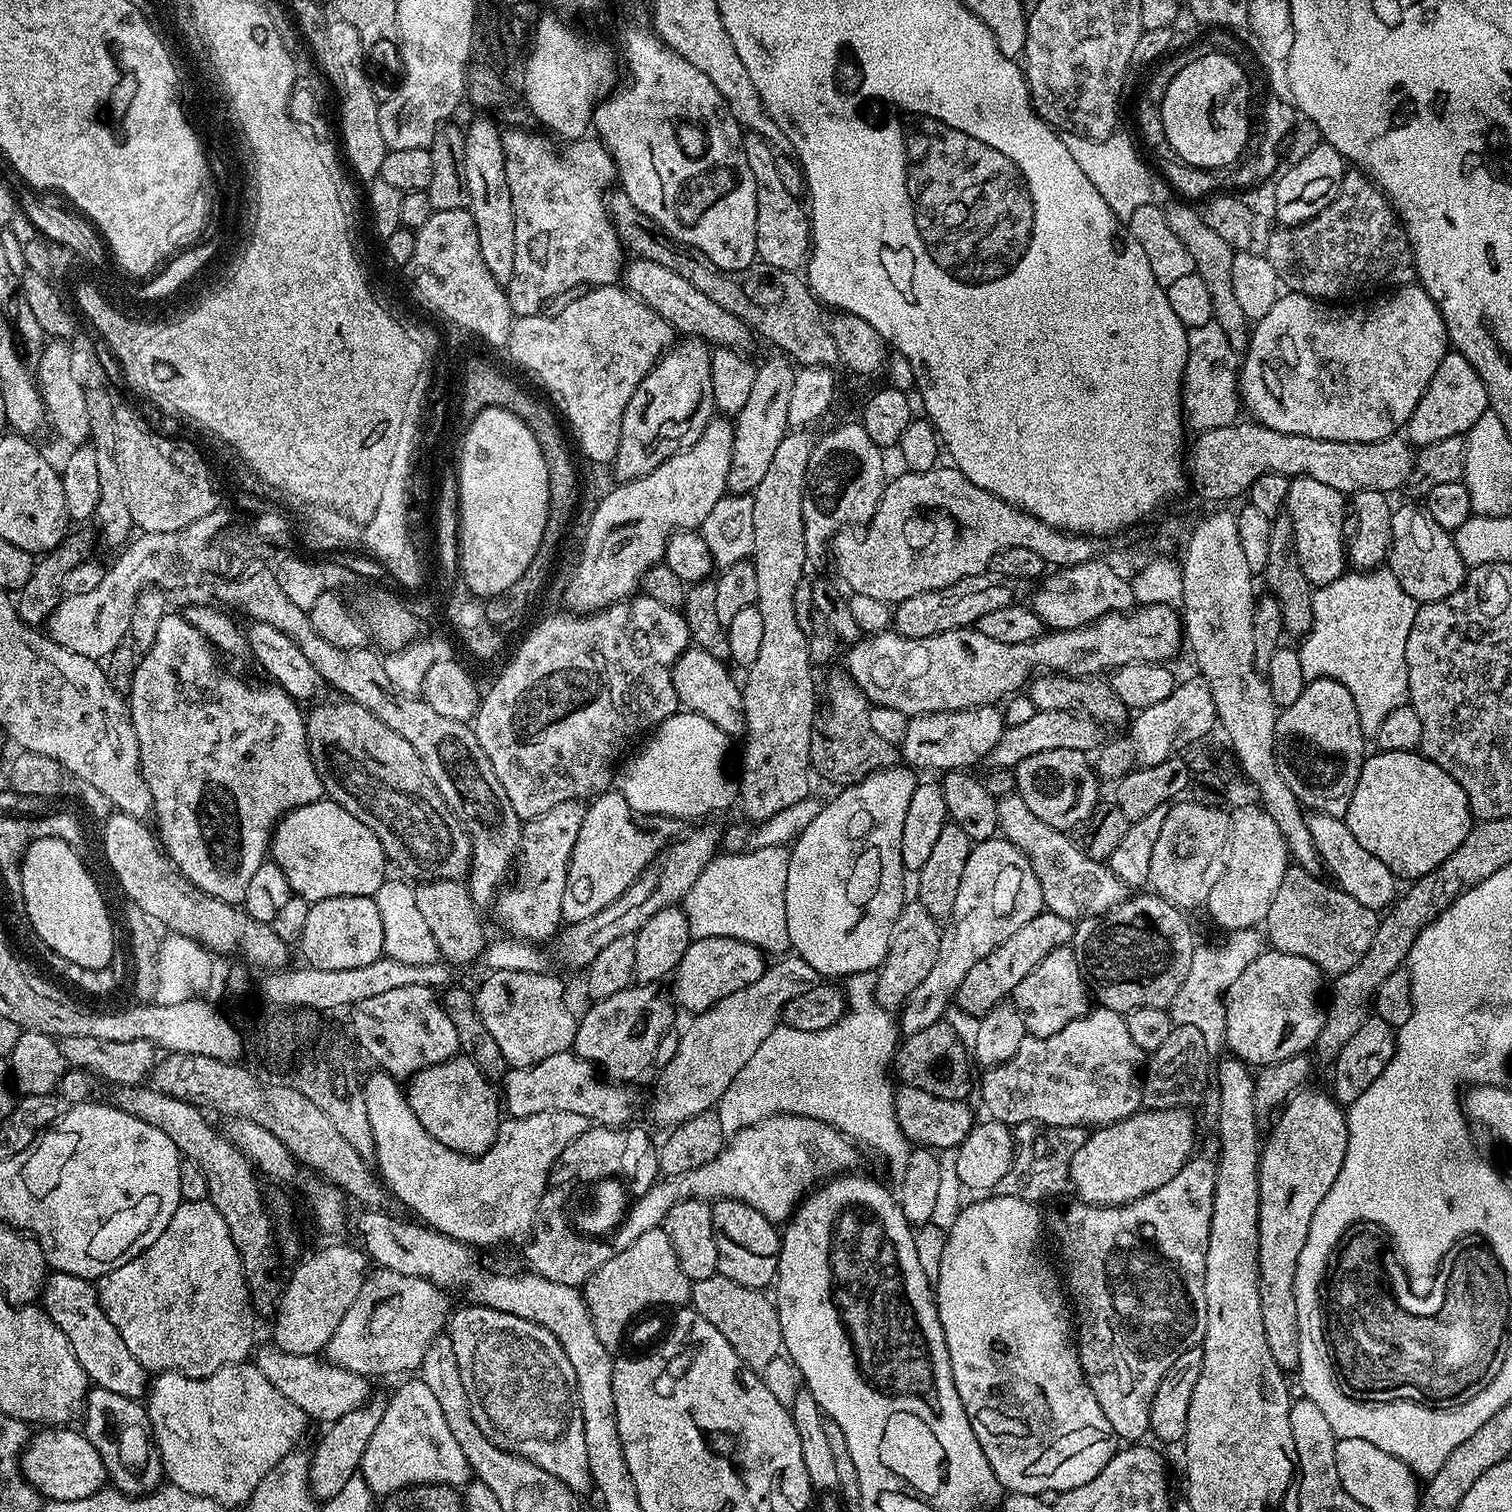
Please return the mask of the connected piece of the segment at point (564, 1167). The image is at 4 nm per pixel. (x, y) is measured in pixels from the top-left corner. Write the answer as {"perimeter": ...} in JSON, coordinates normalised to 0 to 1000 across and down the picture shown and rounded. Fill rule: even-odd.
{"perimeter":[[[390,745],[382,753],[380,753],[369,763],[368,770],[365,772],[364,778],[364,782],[376,783],[378,780],[390,780],[390,782],[397,781],[400,779],[411,779],[415,785],[415,788],[418,790],[428,788],[432,783],[435,782],[437,777],[437,763],[435,761],[435,755],[431,755],[430,749],[425,746],[418,746],[419,745]]]}

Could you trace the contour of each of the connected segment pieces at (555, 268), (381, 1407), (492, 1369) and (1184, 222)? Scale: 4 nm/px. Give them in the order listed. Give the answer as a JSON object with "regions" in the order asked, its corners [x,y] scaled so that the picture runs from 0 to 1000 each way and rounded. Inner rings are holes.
{"regions":[[[[336,83],[333,85],[331,93],[335,106],[335,120],[337,120],[337,131],[340,134],[340,184],[335,188],[336,199],[339,203],[339,210],[353,209],[358,206],[357,204],[364,196],[370,196],[372,193],[378,194],[379,192],[386,191],[387,189],[399,189],[401,188],[407,188],[411,185],[414,177],[414,165],[410,161],[409,155],[407,154],[407,149],[405,144],[403,142],[403,136],[401,134],[401,128],[405,124],[408,118],[407,108],[405,106],[405,103],[402,99],[397,95],[396,92],[384,91],[374,95],[373,99],[367,98],[362,89],[356,90],[354,87],[349,87],[350,85],[347,83]]],[[[245,921],[243,929],[228,935],[226,938],[215,944],[217,945],[215,946],[214,950],[210,954],[209,958],[206,958],[204,968],[204,984],[210,993],[221,991],[221,988],[224,988],[229,980],[231,980],[231,978],[236,976],[242,956],[247,948],[248,944],[253,940],[257,925],[255,922]]],[[[309,864],[304,865],[302,868],[301,866],[298,868],[295,876],[295,883],[300,890],[300,898],[303,898],[303,909],[306,909],[306,919],[308,919],[311,938],[313,938],[313,940],[316,940],[316,946],[319,946],[319,948],[321,948],[321,951],[324,954],[327,954],[327,956],[335,960],[340,960],[342,963],[353,967],[353,970],[358,970],[358,972],[361,972],[361,975],[368,976],[378,987],[386,988],[386,986],[390,986],[392,984],[392,976],[388,964],[388,948],[385,946],[385,930],[382,927],[382,914],[380,911],[380,903],[377,903],[377,898],[374,898],[374,893],[372,893],[369,885],[366,885],[366,882],[364,882],[364,880],[361,880],[357,876],[351,874],[348,872],[343,872],[340,869],[330,868],[326,865]]],[[[778,134],[780,135],[772,136],[772,146],[774,152],[779,155],[782,163],[790,168],[790,176],[791,181],[798,187],[798,192],[800,194],[800,200],[803,202],[802,211],[806,216],[808,216],[808,220],[811,224],[813,224],[813,229],[819,234],[822,233],[822,230],[825,231],[827,228],[827,212],[824,208],[821,208],[821,202],[819,200],[819,197],[816,194],[816,171],[817,167],[800,149],[798,149],[796,142],[791,140],[788,134]]]]}

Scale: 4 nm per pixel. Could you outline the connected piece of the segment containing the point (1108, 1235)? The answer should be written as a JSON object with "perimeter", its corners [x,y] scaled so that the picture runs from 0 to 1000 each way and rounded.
{"perimeter":[[[789,764],[785,770],[771,782],[771,784],[766,784],[761,790],[749,794],[746,796],[726,798],[724,796],[712,795],[706,799],[704,810],[699,813],[701,819],[701,828],[706,833],[706,852],[708,862],[710,863],[710,873],[713,876],[713,894],[714,903],[717,907],[721,919],[724,919],[724,925],[726,925],[726,930],[729,930],[729,935],[731,935],[731,940],[737,943],[737,948],[743,954],[754,954],[761,947],[761,930],[763,922],[766,919],[766,914],[779,901],[784,893],[796,890],[798,882],[798,827],[800,819],[800,806],[803,800],[803,787],[804,786],[804,767],[802,765]]]}

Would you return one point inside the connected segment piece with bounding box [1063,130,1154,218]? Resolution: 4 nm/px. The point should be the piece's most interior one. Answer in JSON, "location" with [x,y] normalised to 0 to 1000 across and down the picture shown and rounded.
{"location":[737,108]}

